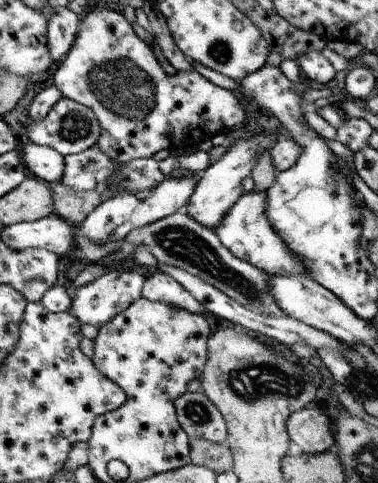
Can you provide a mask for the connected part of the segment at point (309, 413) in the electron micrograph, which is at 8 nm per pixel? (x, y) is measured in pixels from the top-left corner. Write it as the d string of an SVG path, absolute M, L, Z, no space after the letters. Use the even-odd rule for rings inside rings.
M307 406L303 410L293 412L287 422L285 422L285 428L287 428L287 434L291 441L293 441L302 452L305 454L321 454L329 450L334 449L335 434L331 431L331 424L329 420L331 416L325 414L323 408L316 408L315 406Z

